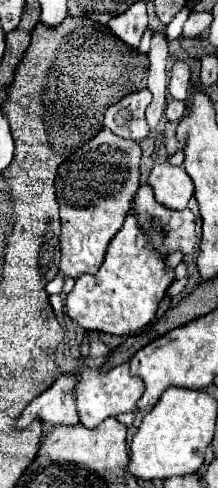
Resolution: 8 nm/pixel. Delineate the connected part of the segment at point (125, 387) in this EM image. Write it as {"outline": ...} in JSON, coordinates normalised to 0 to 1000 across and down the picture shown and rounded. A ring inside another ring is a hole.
{"outline":[[[560,744],[495,764],[450,764],[440,752],[367,752],[330,764],[367,764],[358,793],[349,793],[349,834],[367,850],[367,867],[404,879],[431,879],[495,855],[532,855],[550,846],[624,846],[633,818],[661,805],[661,781],[642,773],[596,768],[587,744]]]}

